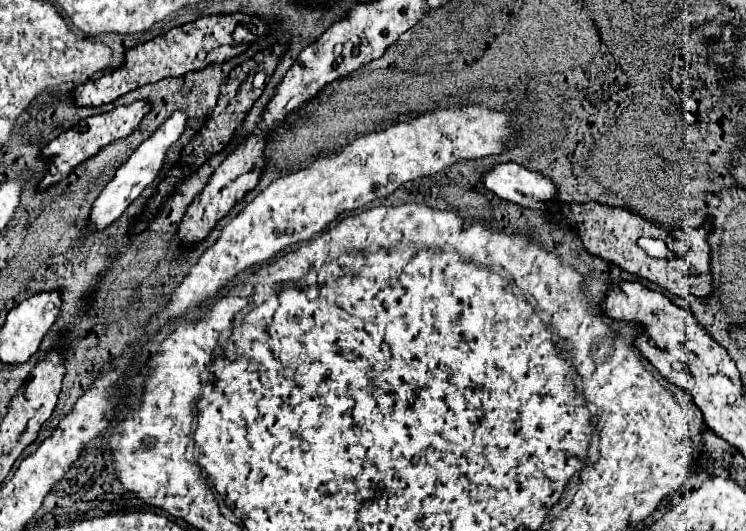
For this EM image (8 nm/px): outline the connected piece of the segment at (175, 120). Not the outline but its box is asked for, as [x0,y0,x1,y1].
[91,108,189,230]

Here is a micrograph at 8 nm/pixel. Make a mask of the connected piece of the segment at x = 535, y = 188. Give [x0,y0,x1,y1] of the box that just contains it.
[481,162,555,210]

